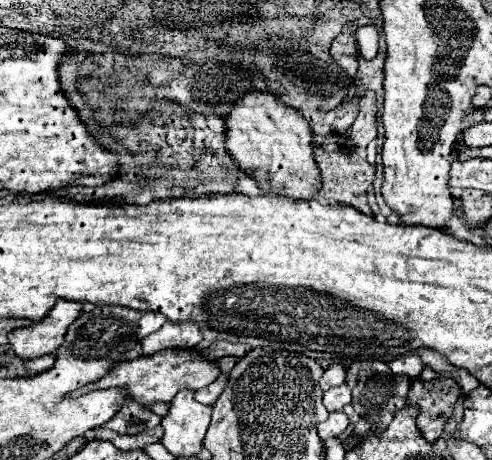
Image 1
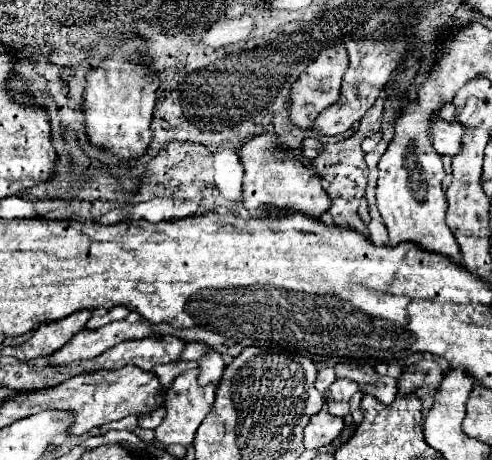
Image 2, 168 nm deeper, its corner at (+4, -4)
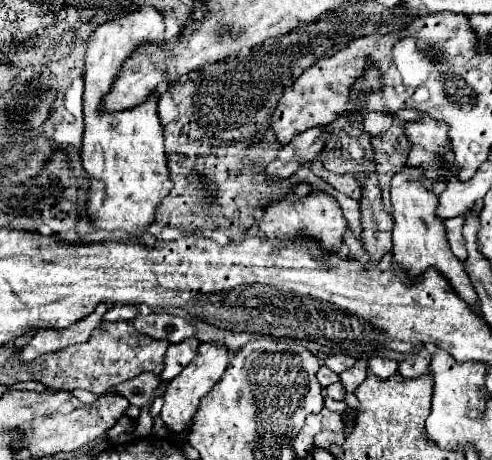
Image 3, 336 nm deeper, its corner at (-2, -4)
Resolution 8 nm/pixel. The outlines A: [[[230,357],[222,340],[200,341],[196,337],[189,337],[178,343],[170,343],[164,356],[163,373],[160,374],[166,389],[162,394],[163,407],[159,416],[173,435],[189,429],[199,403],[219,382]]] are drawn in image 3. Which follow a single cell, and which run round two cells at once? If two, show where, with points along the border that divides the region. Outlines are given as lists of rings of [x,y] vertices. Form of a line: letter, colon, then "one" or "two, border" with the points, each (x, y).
A: two, border (200, 341), (194, 356), (166, 384)

